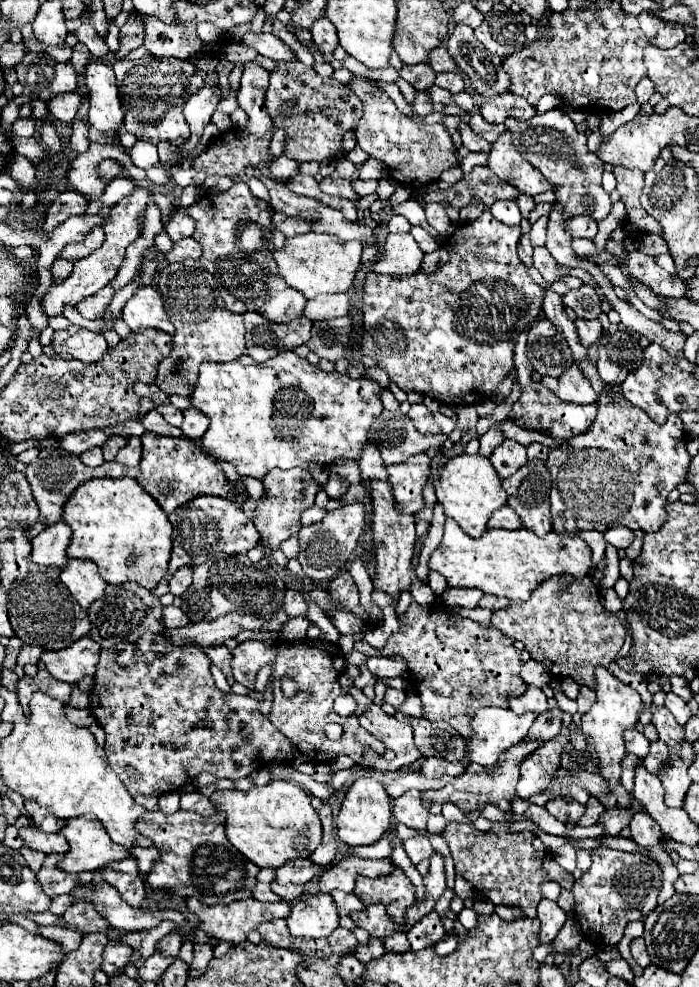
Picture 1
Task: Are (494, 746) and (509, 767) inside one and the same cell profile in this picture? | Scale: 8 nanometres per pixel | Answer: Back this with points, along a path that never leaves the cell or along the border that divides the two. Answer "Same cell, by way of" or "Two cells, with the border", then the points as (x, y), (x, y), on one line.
Two cells, with the border (470, 763), (478, 763), (480, 766), (495, 765), (495, 763), (497, 763), (497, 761), (499, 760), (499, 757), (506, 750), (510, 749), (518, 743)

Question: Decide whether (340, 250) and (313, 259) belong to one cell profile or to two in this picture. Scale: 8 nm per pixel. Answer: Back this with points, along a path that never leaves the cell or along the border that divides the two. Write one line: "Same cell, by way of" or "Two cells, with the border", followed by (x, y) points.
Same cell, by way of (313, 256)

